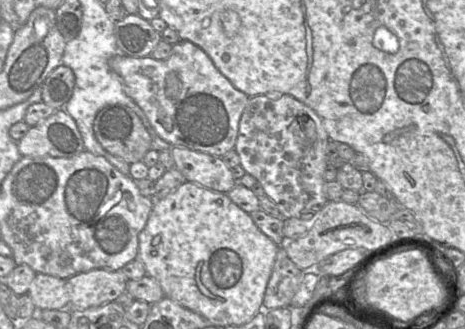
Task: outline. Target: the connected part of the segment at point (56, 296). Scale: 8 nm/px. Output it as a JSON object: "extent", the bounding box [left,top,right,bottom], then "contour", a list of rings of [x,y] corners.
{"extent":[27,273,70,311],"contour":[[[37,273],[27,294],[38,311],[69,308],[70,296],[67,279]]]}

